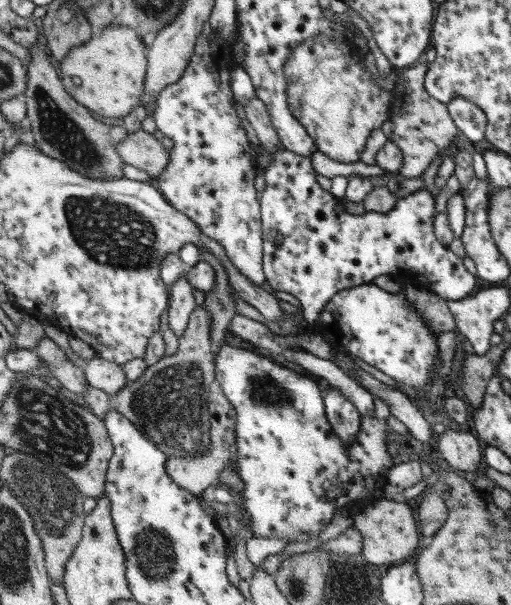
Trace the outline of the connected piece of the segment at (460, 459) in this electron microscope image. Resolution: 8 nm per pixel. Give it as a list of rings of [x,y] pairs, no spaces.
[[[464,428],[445,429],[438,437],[437,450],[441,458],[457,470],[481,472],[483,463],[479,442]]]

